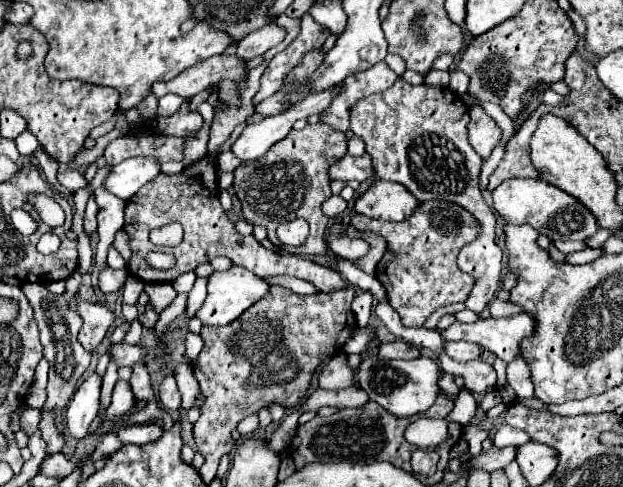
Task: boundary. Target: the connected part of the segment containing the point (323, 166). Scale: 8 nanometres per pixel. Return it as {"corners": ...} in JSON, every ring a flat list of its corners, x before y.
{"corners":[[312,124,304,130,290,130,290,134,276,142,264,158,242,162,234,170,234,190,242,202,244,218,266,226,268,240,276,246,282,246,282,242,276,238,276,228,282,222,304,218,310,224,310,238,298,246,302,252,304,248,308,252,302,256,328,256,328,246,324,242,328,216,320,210,320,206,332,196,326,170,346,154,346,146,348,142,344,132,338,132,328,124]]}

